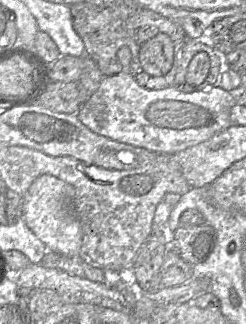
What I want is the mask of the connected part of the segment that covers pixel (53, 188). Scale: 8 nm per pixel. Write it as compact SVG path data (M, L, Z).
M44 174L39 176L23 196L22 218L30 230L48 250L67 256L79 256L82 246L82 228L72 212L74 188L63 180Z

